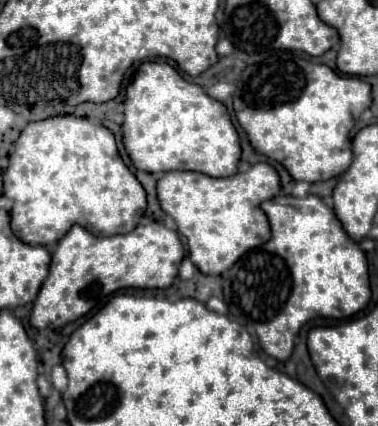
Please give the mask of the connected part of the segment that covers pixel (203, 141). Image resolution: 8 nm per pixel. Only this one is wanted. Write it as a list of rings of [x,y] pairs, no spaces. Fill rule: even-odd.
[[[146,61],[136,69],[136,75],[126,89],[122,131],[124,131],[124,145],[130,153],[130,159],[142,171],[148,171],[148,173],[198,171],[210,177],[228,177],[238,171],[242,147],[240,147],[240,137],[236,127],[232,125],[228,109],[224,107],[224,103],[212,99],[200,85],[186,81],[168,63]]]

